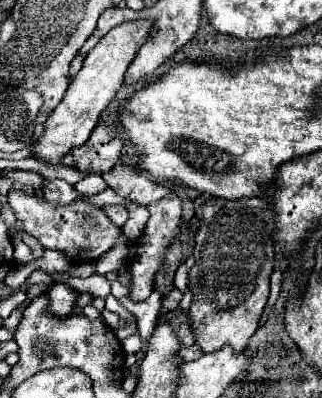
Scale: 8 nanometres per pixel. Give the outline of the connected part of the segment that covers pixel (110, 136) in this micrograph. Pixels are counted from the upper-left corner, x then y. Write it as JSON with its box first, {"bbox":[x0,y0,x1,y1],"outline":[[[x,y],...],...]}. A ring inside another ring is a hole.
{"bbox":[70,124,124,174],"outline":[[[98,124],[90,138],[86,140],[86,144],[72,148],[70,152],[76,158],[74,160],[76,168],[102,174],[116,164],[116,160],[122,154],[122,146],[124,146],[122,130],[116,130],[116,126],[112,124]]]}

